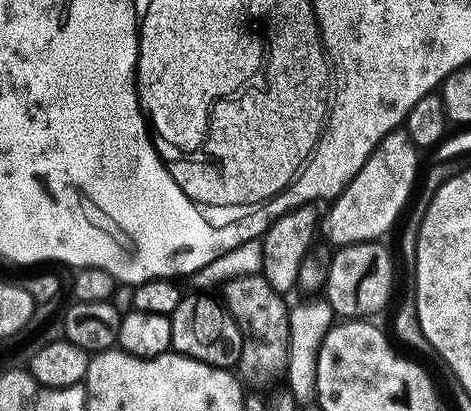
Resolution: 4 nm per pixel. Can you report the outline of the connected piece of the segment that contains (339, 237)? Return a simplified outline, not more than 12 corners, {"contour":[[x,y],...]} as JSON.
{"contour":[[391,131],[321,219],[336,248],[382,240],[420,148]]}

